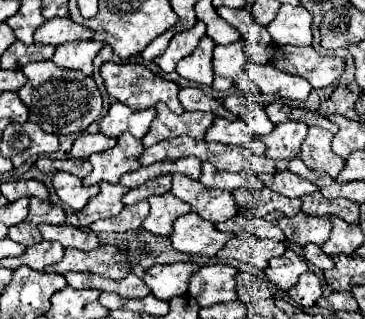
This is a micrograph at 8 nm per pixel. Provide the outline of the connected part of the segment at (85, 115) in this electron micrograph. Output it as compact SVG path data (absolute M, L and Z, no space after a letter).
M30 62L22 68L28 82L18 90L20 100L30 110L30 122L42 126L50 134L74 134L84 132L102 110L102 96L92 76L78 74L74 70L62 70L54 62Z

